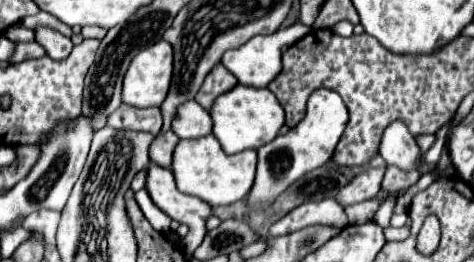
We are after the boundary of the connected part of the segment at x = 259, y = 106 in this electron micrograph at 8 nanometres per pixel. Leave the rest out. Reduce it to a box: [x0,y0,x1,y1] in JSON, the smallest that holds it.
[211,84,285,154]

